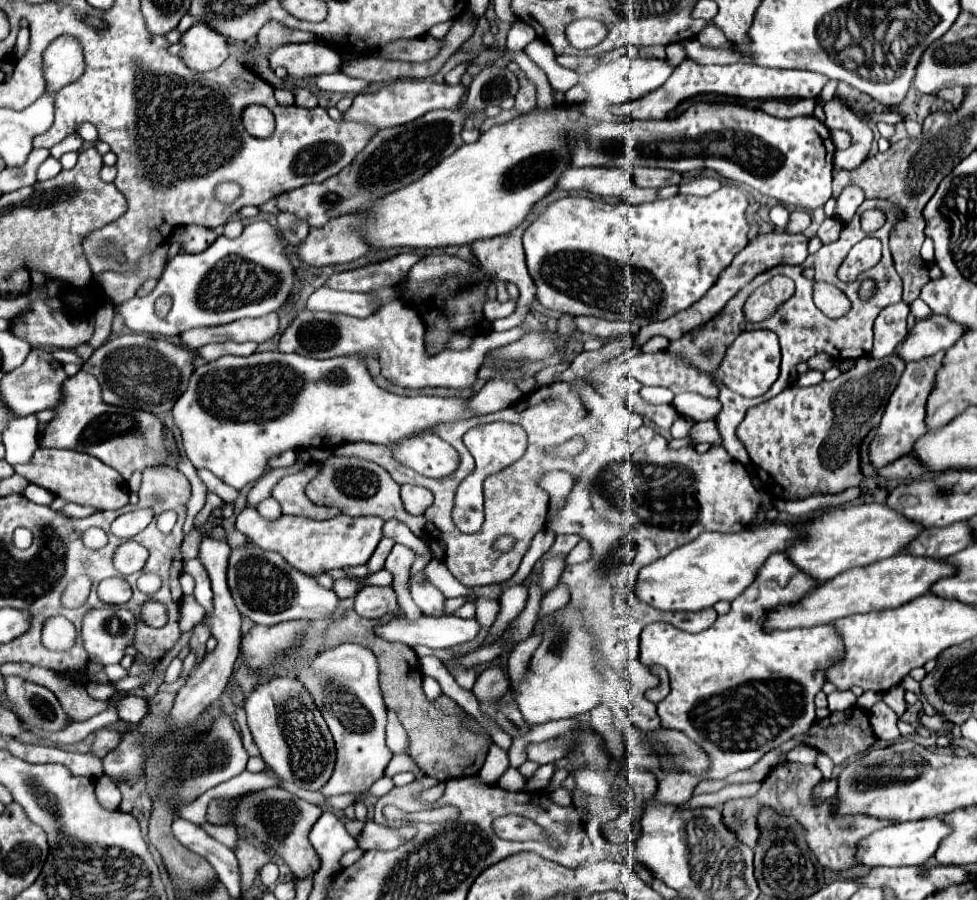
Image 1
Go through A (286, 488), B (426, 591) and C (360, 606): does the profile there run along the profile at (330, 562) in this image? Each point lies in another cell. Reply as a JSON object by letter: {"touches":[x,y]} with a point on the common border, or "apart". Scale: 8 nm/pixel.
{"A":{"touches":[312,518]},"B":"apart","C":"apart"}

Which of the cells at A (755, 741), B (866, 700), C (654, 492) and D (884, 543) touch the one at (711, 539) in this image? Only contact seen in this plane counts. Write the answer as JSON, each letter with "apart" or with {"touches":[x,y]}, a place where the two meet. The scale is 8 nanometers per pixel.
{"A":{"touches":[758,573]},"B":"apart","C":{"touches":[668,554]},"D":{"touches":[805,533]}}

